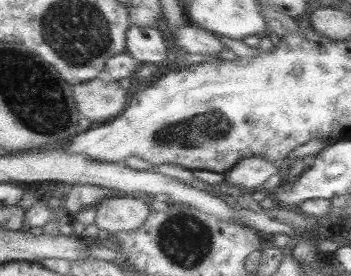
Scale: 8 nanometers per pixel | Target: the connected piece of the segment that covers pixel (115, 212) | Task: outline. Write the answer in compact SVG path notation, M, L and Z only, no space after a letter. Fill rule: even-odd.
M135 195L104 198L94 208L93 224L109 234L138 229L152 210L147 199Z

